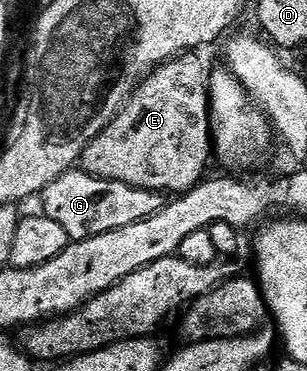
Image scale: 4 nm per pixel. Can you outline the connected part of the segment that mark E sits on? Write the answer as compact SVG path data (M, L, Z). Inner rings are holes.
M195 52L180 54L148 76L136 88L127 107L85 148L82 169L98 178L117 180L142 190L166 192L171 196L182 196L204 181L208 173L207 161L213 158L211 75L199 57Z

